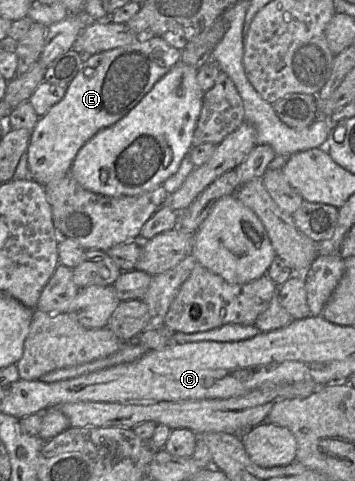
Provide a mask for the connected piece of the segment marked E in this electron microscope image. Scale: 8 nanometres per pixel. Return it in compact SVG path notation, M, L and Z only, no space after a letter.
M146 36L123 47L103 51L85 59L77 76L67 86L63 99L38 119L27 148L28 167L33 180L45 186L68 175L80 149L100 130L108 128L133 109L153 86L181 61L182 51L159 36Z

